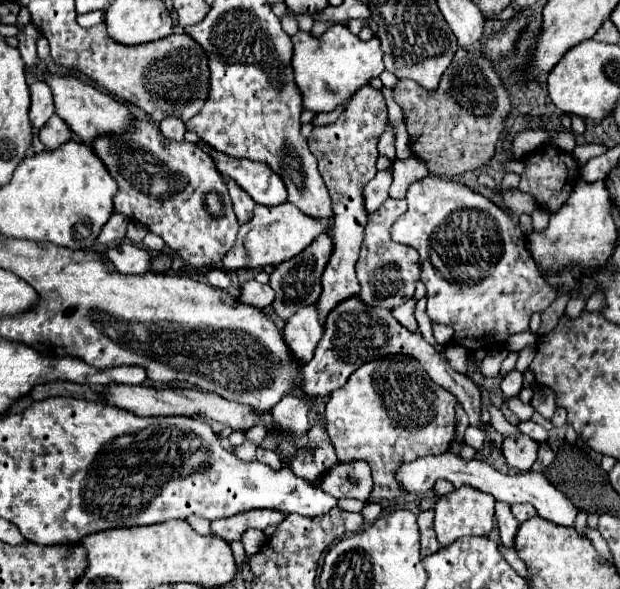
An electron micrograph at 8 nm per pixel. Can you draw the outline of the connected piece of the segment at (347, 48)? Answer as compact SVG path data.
M342 25L330 27L320 39L314 39L310 33L298 31L292 37L292 41L294 41L294 57L292 57L294 77L296 77L296 83L302 91L302 95L304 95L304 109L310 109L314 113L332 111L336 105L344 103L354 91L358 91L362 85L366 85L370 79L378 77L384 71L380 41L376 37L372 37L370 41L362 41L356 35L352 35L348 31L348 27L342 27Z

